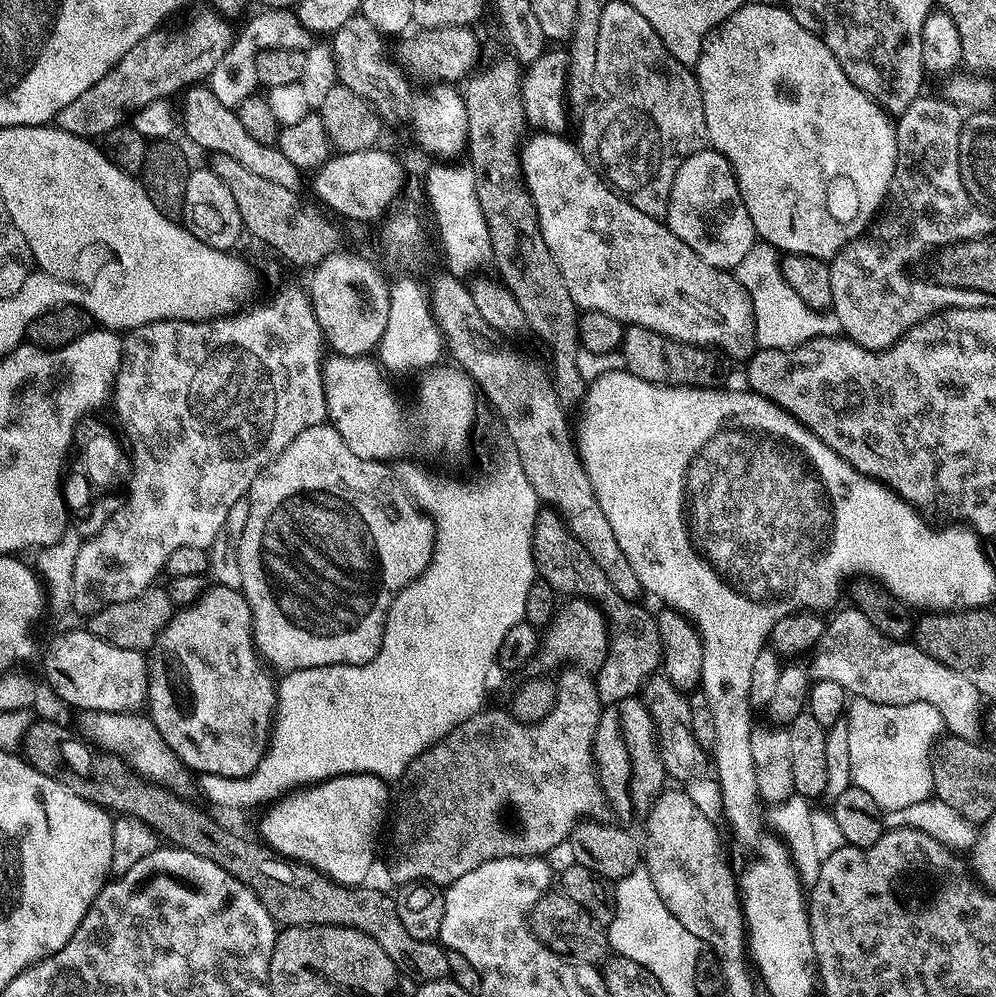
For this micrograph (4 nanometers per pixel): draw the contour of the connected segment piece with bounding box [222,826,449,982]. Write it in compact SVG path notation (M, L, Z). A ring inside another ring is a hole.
M228 826L224 829L224 840L232 840L236 848L224 848L224 856L228 856L228 860L224 860L222 870L243 884L244 876L248 876L248 887L260 899L262 906L266 906L277 925L313 924L353 928L374 938L384 953L403 971L405 968L410 975L417 976L417 981L442 980L449 975L448 952L436 940L413 938L406 926L402 926L402 918L398 918L398 906L389 893L387 896L369 886L338 884L309 864L297 864L281 858L263 843L255 839L247 840L239 831Z

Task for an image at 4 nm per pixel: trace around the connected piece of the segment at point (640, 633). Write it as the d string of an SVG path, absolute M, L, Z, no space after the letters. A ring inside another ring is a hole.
M541 507L536 516L532 531L532 556L536 559L539 579L547 582L557 594L569 592L569 597L587 598L599 604L608 618L610 647L606 662L594 676L601 701L608 706L620 706L623 700L631 696L639 697L644 684L657 675L664 658L655 615L651 611L648 613L642 603L622 598L614 590L606 580L606 575L598 568L598 563L586 552L555 507Z

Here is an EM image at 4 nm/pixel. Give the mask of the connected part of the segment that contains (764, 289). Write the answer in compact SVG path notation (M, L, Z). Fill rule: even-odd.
M763 242L752 245L750 254L738 262L734 275L741 289L752 299L752 320L756 323L756 340L760 348L799 348L815 341L820 332L821 313L812 311L802 298L798 298L795 287L784 281L780 273L781 253Z

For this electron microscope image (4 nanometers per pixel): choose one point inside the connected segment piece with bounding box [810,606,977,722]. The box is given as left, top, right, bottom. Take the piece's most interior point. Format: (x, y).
(869, 666)

